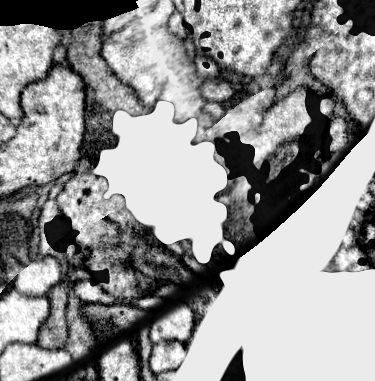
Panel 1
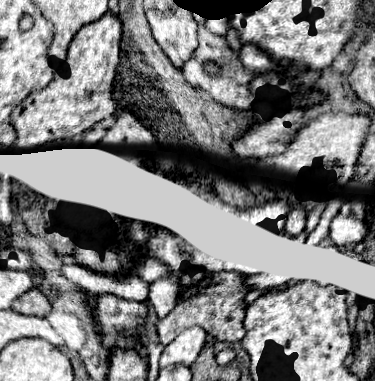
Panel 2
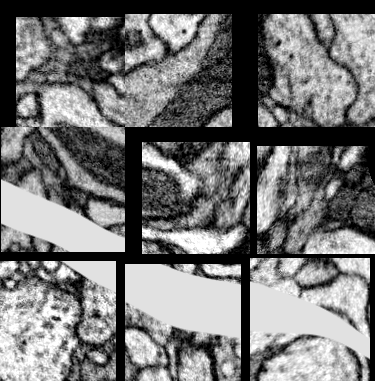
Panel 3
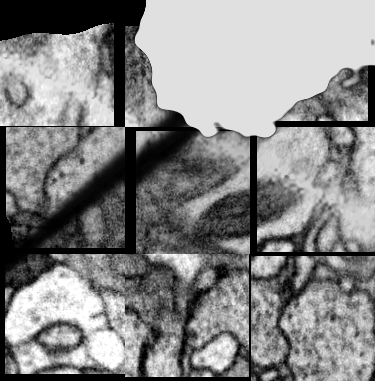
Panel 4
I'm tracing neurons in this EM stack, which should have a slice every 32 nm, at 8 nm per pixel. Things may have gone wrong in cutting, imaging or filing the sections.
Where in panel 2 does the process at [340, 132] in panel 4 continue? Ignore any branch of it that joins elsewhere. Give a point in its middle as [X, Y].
[371, 153]

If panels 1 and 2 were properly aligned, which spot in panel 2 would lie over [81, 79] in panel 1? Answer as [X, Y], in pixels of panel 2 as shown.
[124, 24]

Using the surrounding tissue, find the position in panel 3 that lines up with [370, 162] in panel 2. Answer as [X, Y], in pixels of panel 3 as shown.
[24, 113]

